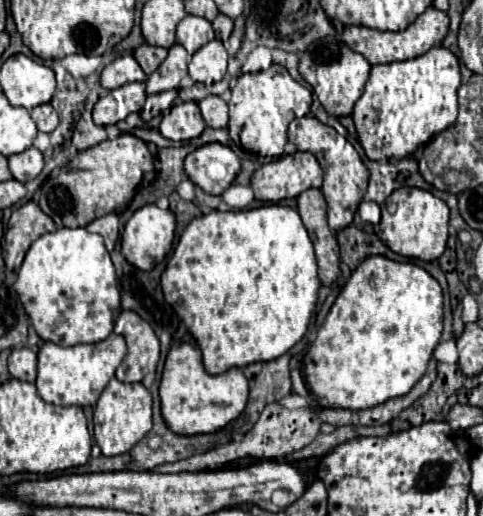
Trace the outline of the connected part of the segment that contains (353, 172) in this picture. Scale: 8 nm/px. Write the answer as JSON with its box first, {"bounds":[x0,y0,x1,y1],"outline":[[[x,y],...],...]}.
{"bounds":[288,114,368,230],"outline":[[[306,114],[304,118],[292,120],[290,128],[288,128],[288,138],[298,150],[312,152],[324,170],[322,194],[328,202],[328,224],[330,224],[330,228],[342,230],[342,228],[350,226],[352,218],[358,210],[358,204],[366,192],[366,184],[368,184],[368,168],[364,166],[356,148],[344,136],[340,136],[334,128],[322,124],[312,114]]]}

